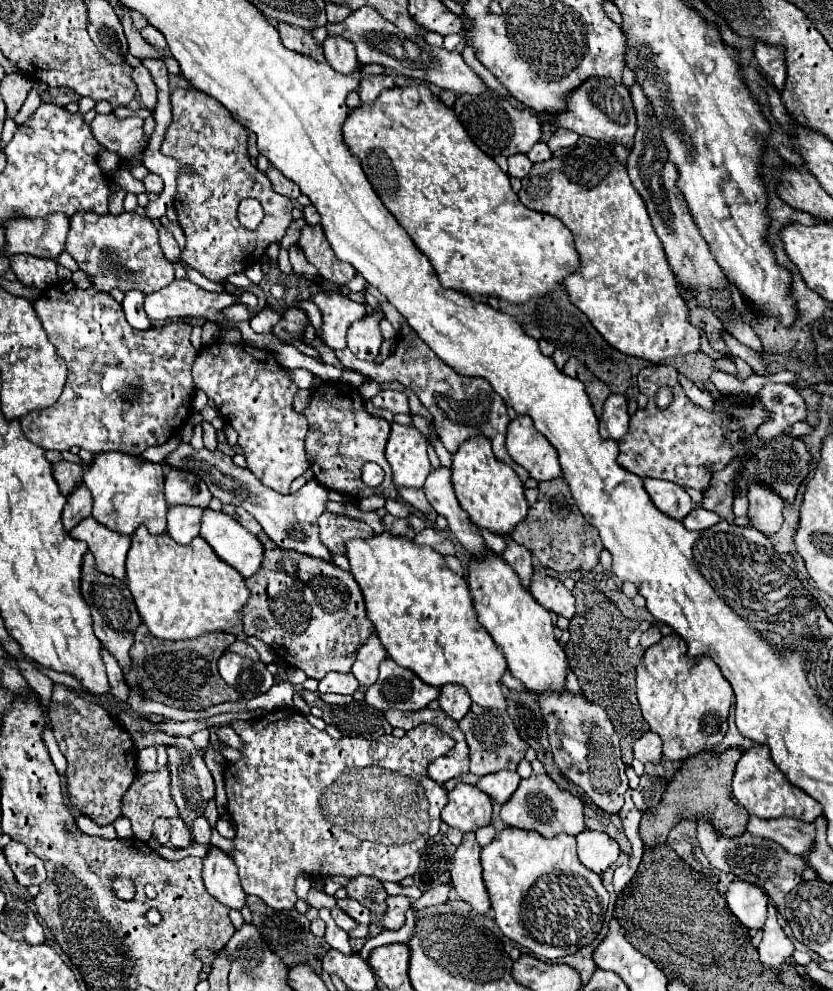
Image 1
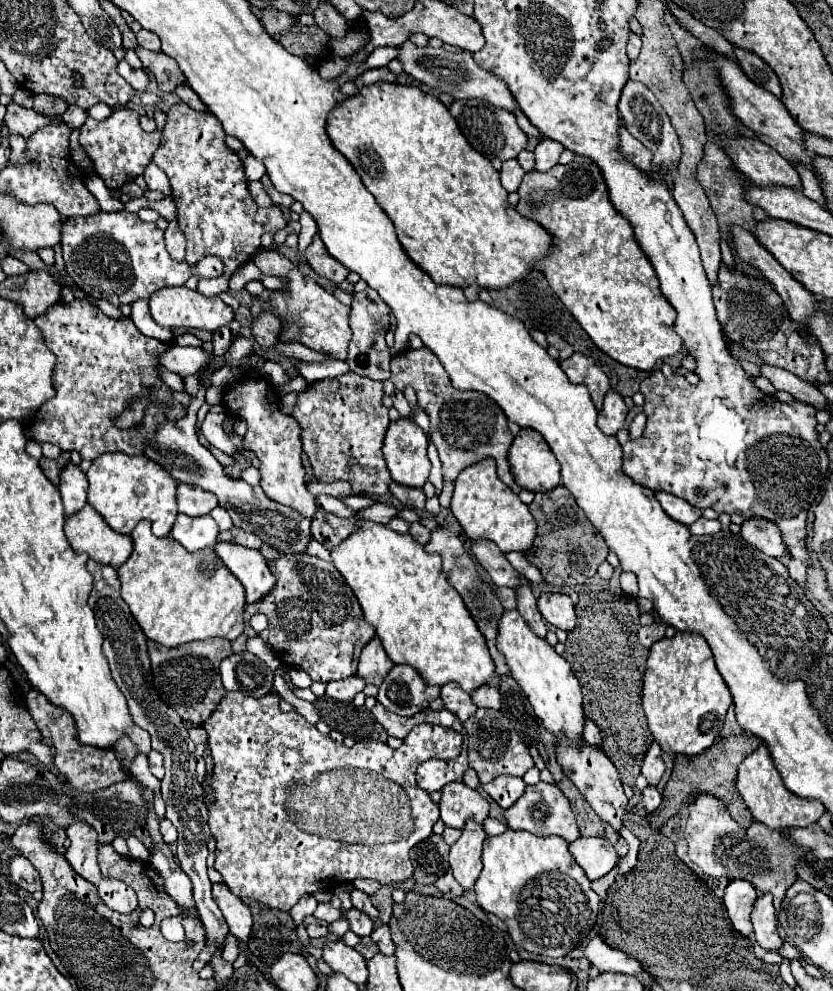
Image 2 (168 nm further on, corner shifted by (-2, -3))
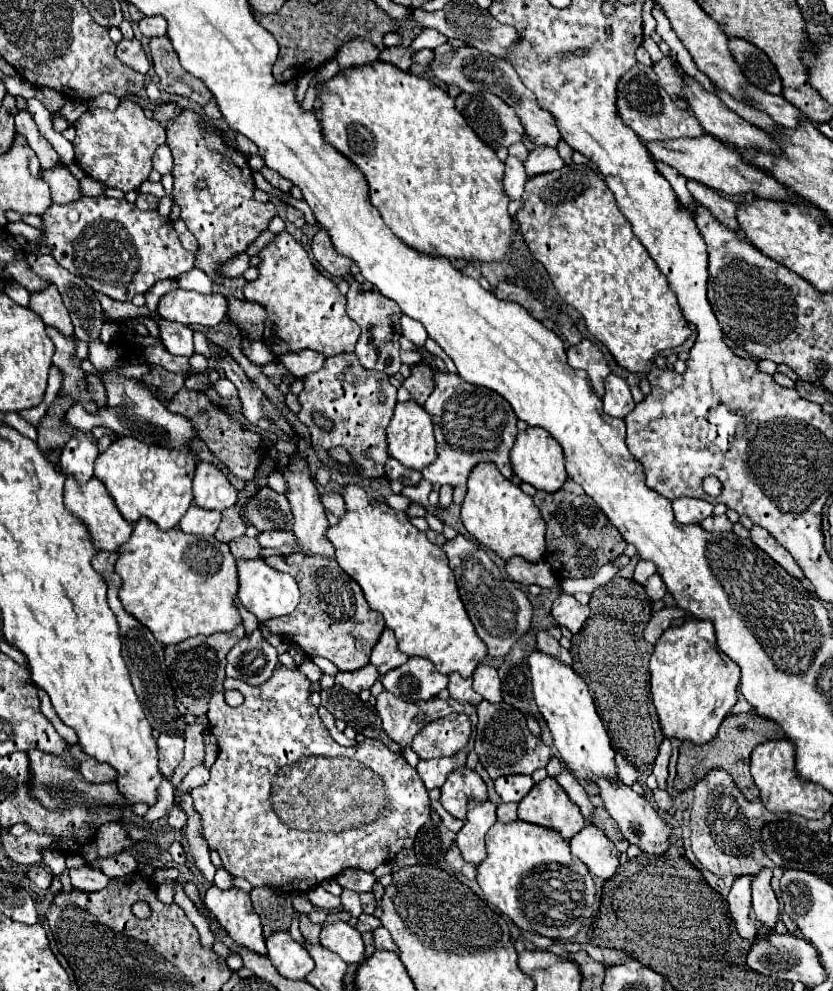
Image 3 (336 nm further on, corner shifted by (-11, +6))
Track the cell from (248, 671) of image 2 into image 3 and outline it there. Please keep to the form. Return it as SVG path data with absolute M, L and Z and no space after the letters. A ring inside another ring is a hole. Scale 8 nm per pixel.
M253 631L243 637L227 653L227 677L245 681L249 685L263 685L277 667L277 651L261 637L261 631Z

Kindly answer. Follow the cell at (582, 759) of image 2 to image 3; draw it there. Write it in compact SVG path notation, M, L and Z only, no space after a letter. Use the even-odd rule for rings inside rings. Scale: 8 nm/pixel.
M599 777L597 787L599 787L599 795L603 799L603 805L605 805L607 813L617 821L623 837L627 837L629 843L633 843L639 849L643 849L647 853L653 853L653 855L659 855L659 853L663 853L667 849L671 829L659 819L655 809L649 805L649 801L643 795L635 793L631 787L627 787L619 779L613 781L613 779L607 779L607 777L605 779Z

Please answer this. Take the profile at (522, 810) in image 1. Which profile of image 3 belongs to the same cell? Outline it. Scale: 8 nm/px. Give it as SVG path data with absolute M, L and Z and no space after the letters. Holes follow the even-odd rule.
M553 777L533 785L527 797L519 801L517 813L521 821L557 829L567 841L585 827L579 807L569 799L569 795Z

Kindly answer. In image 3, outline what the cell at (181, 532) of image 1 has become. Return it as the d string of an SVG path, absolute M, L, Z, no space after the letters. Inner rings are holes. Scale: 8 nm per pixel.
M191 505L187 509L187 513L183 515L179 527L185 531L185 533L197 533L197 535L213 535L219 527L219 521L221 521L221 511L207 511L207 509L201 509L197 505Z

